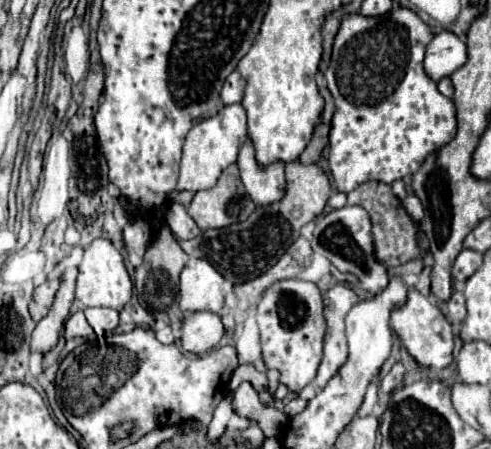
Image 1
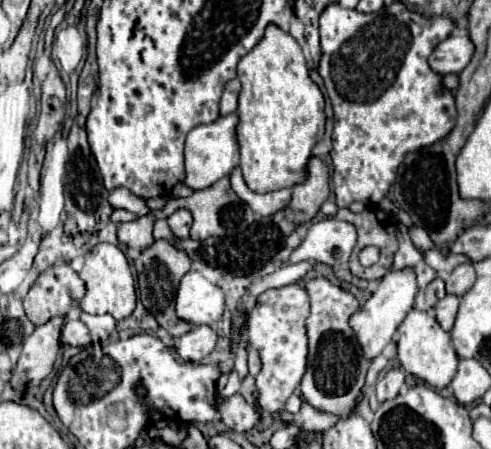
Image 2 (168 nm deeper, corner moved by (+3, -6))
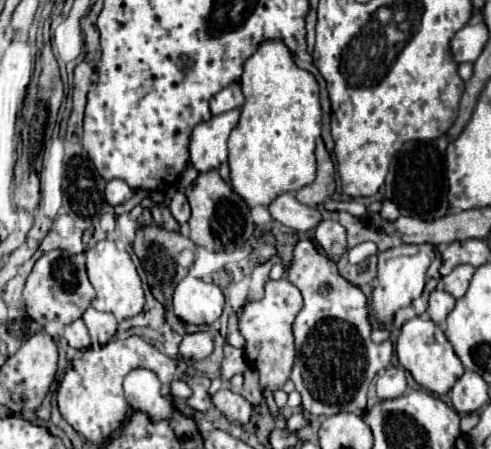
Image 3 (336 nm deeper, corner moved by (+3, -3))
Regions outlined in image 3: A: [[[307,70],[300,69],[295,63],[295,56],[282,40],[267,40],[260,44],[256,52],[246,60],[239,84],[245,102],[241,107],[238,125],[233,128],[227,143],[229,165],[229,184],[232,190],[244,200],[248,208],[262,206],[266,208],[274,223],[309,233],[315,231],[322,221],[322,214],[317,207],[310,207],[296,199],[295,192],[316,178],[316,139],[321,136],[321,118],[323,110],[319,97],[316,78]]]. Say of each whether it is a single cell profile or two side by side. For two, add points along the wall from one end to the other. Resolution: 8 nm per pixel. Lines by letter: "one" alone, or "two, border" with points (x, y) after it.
A: two, border (294, 193), (281, 193), (267, 209)

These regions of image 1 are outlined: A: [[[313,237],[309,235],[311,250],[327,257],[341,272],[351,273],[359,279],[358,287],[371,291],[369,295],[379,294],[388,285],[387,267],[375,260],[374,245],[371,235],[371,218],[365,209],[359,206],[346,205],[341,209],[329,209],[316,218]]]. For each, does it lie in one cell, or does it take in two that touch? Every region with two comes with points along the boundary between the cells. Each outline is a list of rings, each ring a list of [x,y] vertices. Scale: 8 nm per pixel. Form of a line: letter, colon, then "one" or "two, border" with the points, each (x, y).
A: one

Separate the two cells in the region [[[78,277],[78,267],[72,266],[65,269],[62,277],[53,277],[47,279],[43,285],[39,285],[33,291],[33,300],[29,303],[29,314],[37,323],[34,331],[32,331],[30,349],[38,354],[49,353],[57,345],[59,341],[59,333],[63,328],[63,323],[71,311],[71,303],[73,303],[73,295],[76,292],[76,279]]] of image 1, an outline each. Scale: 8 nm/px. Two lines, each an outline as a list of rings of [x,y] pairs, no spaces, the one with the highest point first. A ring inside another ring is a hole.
[[[72,266],[65,269],[62,274],[54,303],[47,316],[36,322],[37,326],[32,331],[30,349],[38,354],[49,353],[59,341],[59,333],[63,328],[63,323],[71,311],[73,295],[76,292],[76,279],[78,277],[78,267]]]
[[[54,276],[51,279],[47,279],[43,285],[39,285],[34,289],[33,300],[29,303],[28,310],[35,322],[41,321],[43,317],[48,315],[54,303],[60,282],[62,282],[62,277]]]

